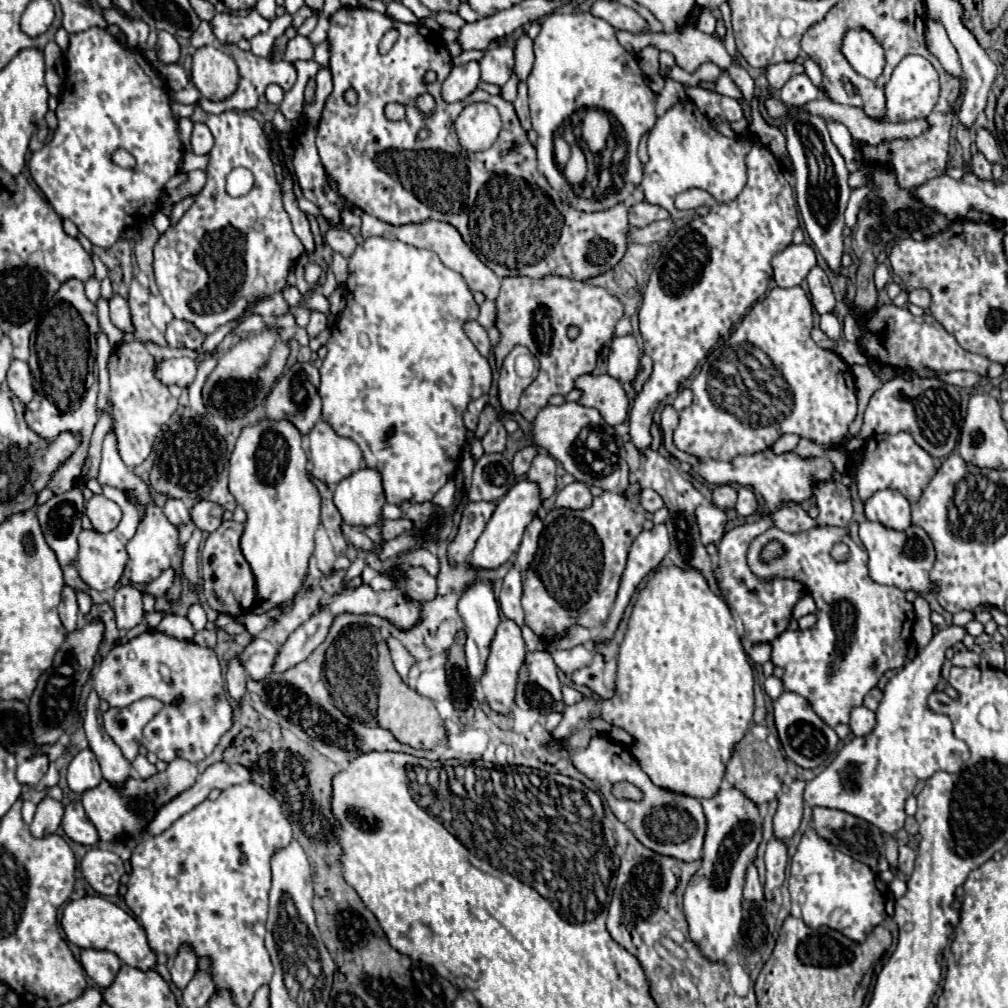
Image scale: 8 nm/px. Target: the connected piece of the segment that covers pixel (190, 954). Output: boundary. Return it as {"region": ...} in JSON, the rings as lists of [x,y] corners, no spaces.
{"region":[[[180,945],[174,961],[172,961],[172,967],[170,967],[170,973],[172,973],[172,981],[176,983],[176,987],[184,989],[188,985],[188,981],[194,977],[196,973],[196,953],[190,945]]]}

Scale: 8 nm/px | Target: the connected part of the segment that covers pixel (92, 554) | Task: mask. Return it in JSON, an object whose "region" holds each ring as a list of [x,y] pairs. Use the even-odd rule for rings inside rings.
{"region":[[[107,485],[102,486],[103,494],[110,500],[117,503],[124,515],[120,521],[120,525],[108,533],[98,533],[94,529],[88,529],[88,531],[82,531],[80,537],[78,537],[78,559],[76,559],[76,569],[82,577],[82,581],[96,589],[96,591],[106,591],[110,587],[114,587],[120,577],[122,577],[122,571],[124,571],[126,561],[128,561],[128,553],[126,553],[126,543],[128,539],[132,537],[132,533],[136,533],[136,525],[140,521],[140,515],[138,515],[138,509],[134,505],[130,505],[126,501],[124,493],[118,489],[112,488]]]}

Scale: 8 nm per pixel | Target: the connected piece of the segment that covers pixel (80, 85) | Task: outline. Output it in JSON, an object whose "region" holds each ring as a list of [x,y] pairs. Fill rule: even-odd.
{"region":[[[100,27],[70,35],[66,67],[64,89],[54,111],[58,127],[52,131],[44,147],[30,155],[30,175],[62,219],[70,219],[78,231],[92,241],[92,245],[112,247],[126,227],[148,219],[158,209],[166,181],[180,169],[184,149],[178,121],[172,115],[167,88],[158,71],[142,53],[120,45],[118,39],[104,33]],[[116,147],[124,147],[132,153],[136,159],[134,169],[120,169],[112,163],[110,155]]]}

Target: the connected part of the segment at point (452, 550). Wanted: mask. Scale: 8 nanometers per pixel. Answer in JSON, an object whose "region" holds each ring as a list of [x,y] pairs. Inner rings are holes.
{"region":[[[478,501],[478,503],[466,503],[462,511],[460,529],[454,537],[454,541],[448,545],[448,563],[450,565],[462,565],[468,555],[472,553],[480,533],[484,531],[484,525],[488,523],[488,517],[492,517],[494,503]]]}

